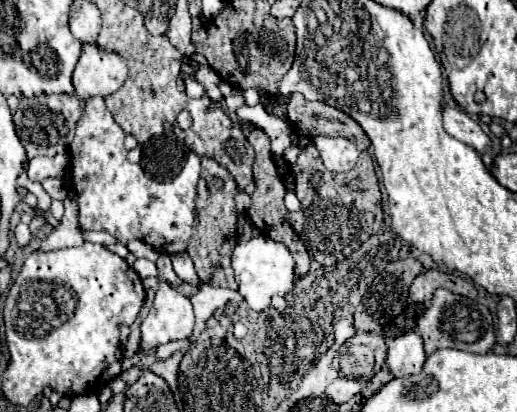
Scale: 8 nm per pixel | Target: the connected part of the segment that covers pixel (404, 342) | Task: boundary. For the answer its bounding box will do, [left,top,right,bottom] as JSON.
[386,332,426,378]

